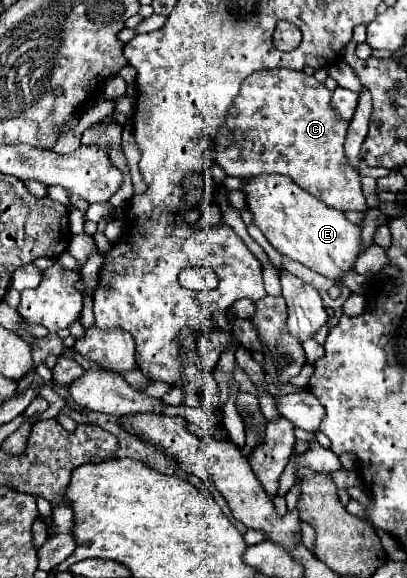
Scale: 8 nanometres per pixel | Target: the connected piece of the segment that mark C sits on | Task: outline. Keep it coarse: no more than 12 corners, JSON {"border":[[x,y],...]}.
{"border":[[250,74],[212,136],[228,176],[284,174],[366,212],[332,92]]}

